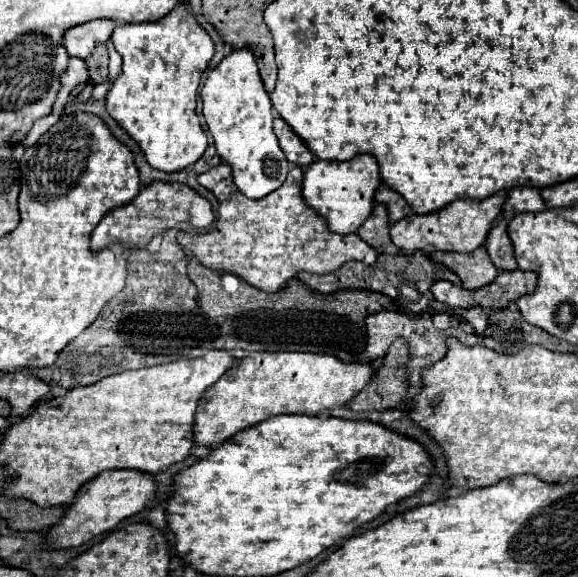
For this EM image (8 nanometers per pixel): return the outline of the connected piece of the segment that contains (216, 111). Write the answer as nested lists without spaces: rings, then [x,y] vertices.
[[[235,49],[209,73],[201,89],[201,101],[217,153],[231,165],[233,181],[239,191],[249,199],[261,199],[281,187],[289,173],[289,161],[273,133],[271,99],[249,49]]]

